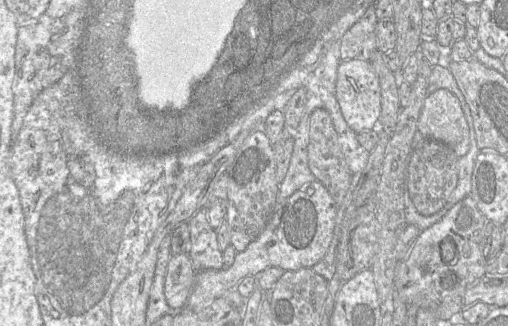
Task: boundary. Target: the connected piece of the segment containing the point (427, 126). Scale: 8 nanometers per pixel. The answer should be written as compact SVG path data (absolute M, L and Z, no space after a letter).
M440 88L426 96L417 129L423 137L449 146L457 157L469 150L468 124L459 100L447 89Z

